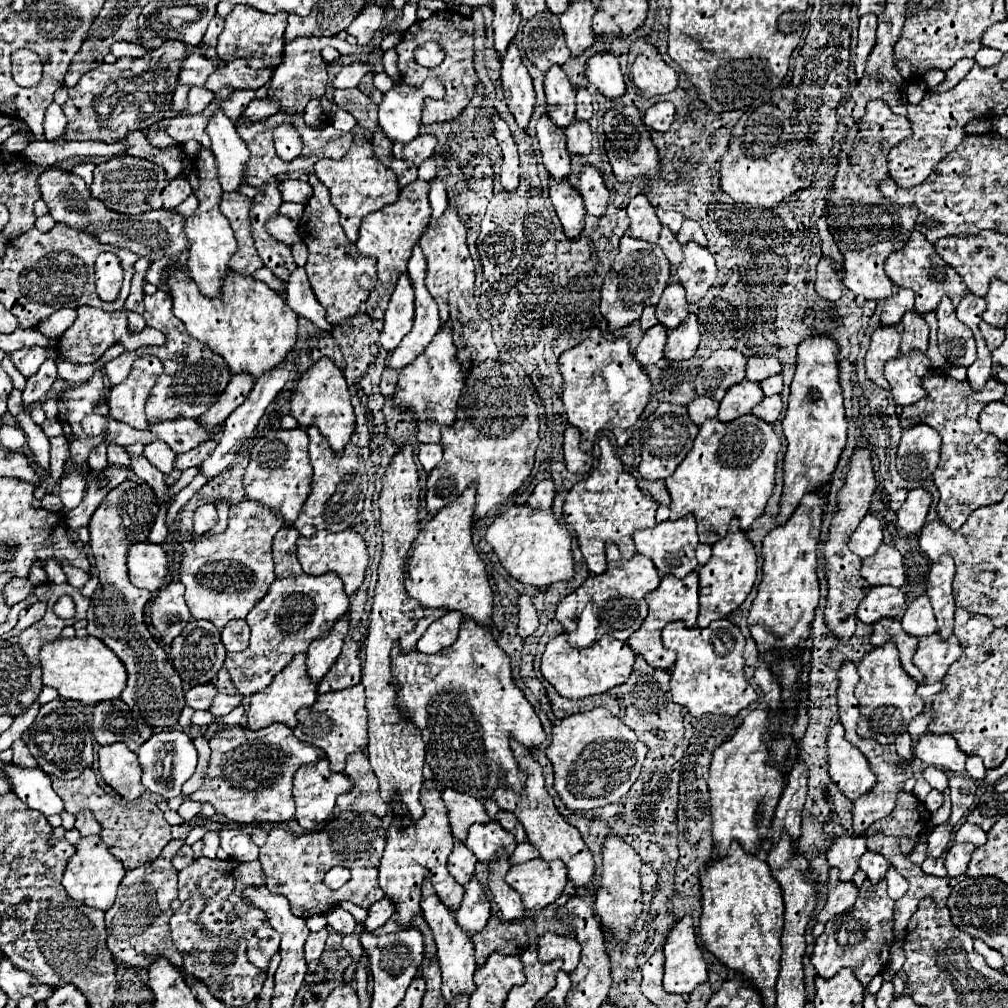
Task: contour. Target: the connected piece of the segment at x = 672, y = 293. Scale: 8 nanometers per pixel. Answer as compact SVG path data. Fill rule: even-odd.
M671 283L663 291L661 301L655 305L657 321L663 327L667 327L667 329L675 329L689 315L689 309L687 307L689 305L687 305L687 299L685 299L685 289L679 283Z

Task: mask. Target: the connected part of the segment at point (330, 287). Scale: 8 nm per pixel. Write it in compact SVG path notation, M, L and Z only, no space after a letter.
M309 175L309 185L313 187L313 197L305 205L303 217L299 219L301 239L309 249L305 271L317 301L327 311L327 321L331 325L343 325L345 319L351 319L357 313L359 305L367 301L377 283L375 259L359 255L355 243L347 239L339 225L339 213L331 205L327 187L315 175Z

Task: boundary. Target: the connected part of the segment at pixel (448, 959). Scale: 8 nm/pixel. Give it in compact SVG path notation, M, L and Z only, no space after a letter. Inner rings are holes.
M425 879L423 889L421 889L421 911L423 911L423 919L427 921L427 925L433 931L433 939L437 943L437 957L439 957L439 967L441 967L441 977L443 977L443 997L449 1001L459 993L467 993L471 995L475 989L473 983L473 975L477 969L475 963L475 947L473 947L473 939L471 935L465 935L465 931L461 931L461 927L455 921L453 911L441 903L441 899L437 897L437 893L433 891L433 885L429 883L429 879Z

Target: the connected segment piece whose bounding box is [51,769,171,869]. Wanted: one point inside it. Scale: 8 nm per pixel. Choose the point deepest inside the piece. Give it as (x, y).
(137, 832)

